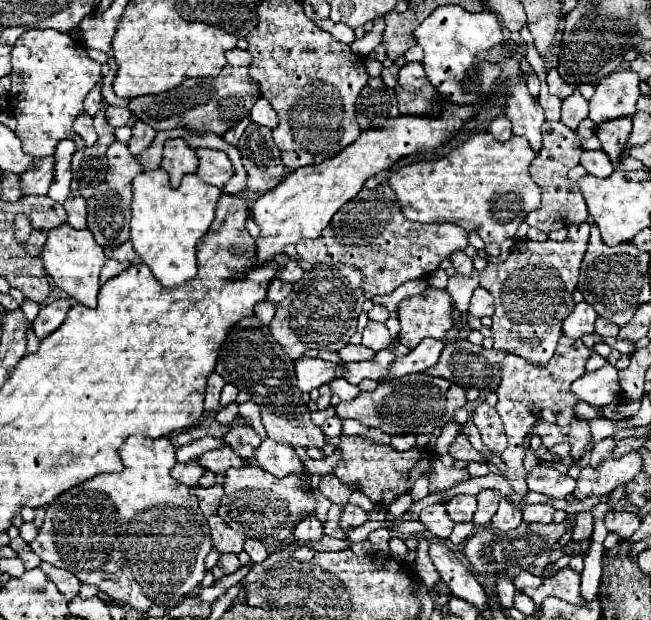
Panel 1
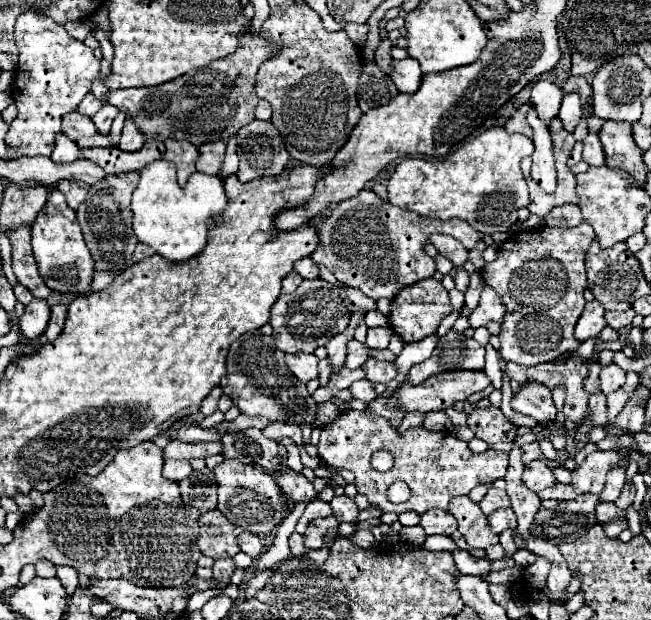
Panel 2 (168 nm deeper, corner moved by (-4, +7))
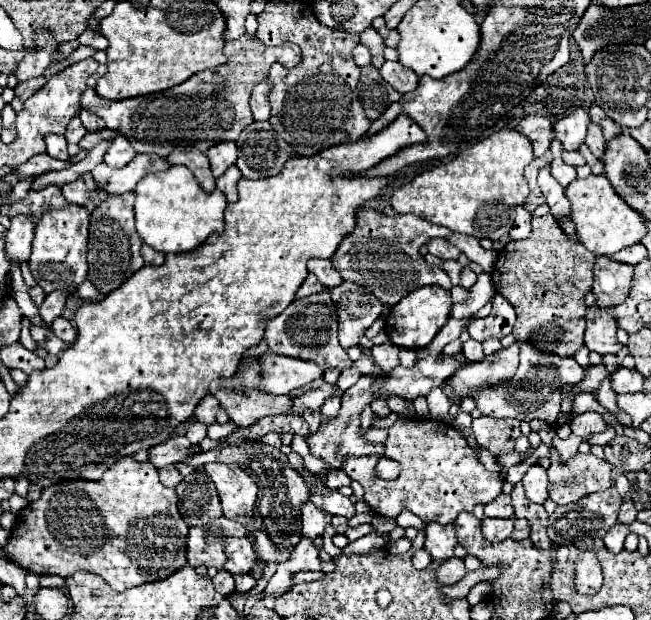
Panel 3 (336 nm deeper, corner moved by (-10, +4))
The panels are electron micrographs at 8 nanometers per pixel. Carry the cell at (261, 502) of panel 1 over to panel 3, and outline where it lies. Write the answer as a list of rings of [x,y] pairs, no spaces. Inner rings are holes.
[[[206,464],[204,472],[212,478],[224,516],[244,526],[254,522],[254,502],[258,498],[258,484],[248,470],[238,464]]]

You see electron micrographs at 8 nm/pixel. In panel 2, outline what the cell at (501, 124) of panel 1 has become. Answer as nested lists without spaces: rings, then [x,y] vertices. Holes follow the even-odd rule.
[[[522,105],[510,119],[506,119],[506,123],[504,123],[504,129],[508,131],[508,133],[524,133],[524,135],[532,135],[532,129],[528,127],[528,123],[526,123],[526,111],[530,109],[530,105]]]

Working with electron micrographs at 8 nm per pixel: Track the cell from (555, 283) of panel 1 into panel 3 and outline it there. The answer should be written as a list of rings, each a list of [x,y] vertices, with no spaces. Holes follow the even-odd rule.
[[[552,214],[540,218],[532,216],[532,234],[526,240],[508,242],[498,254],[492,272],[496,290],[516,308],[518,320],[514,336],[518,342],[528,340],[542,352],[562,358],[574,356],[582,344],[598,354],[618,354],[622,350],[622,344],[616,338],[616,320],[610,318],[606,310],[588,310],[586,314],[584,294],[592,290],[594,264],[596,256],[590,254],[582,242],[570,242]]]

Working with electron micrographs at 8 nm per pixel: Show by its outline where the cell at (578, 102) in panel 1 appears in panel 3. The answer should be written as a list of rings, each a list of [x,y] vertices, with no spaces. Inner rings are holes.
[[[576,108],[572,114],[560,118],[554,124],[556,138],[562,142],[564,150],[578,150],[586,138],[586,130],[590,124],[590,116],[584,108]]]

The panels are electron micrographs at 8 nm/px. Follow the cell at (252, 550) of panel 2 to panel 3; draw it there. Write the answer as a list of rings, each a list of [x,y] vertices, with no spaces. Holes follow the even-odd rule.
[[[226,538],[224,540],[224,552],[226,552],[226,564],[222,570],[236,574],[248,574],[250,568],[256,564],[256,552],[248,538]]]

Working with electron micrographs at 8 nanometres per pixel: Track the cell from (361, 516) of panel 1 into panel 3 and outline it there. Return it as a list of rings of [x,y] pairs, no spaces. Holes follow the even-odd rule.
[[[332,490],[328,496],[312,494],[310,500],[314,502],[314,506],[318,506],[320,510],[326,510],[332,516],[344,516],[344,518],[354,516],[354,504],[350,502],[350,498],[342,496],[338,490]]]

